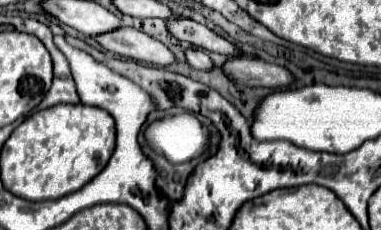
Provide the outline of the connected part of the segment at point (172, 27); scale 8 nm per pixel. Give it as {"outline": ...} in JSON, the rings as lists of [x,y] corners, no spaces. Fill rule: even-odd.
{"outline":[[[176,19],[176,21],[166,21],[166,27],[168,31],[180,39],[180,41],[188,41],[196,47],[202,47],[202,49],[208,49],[208,51],[216,51],[216,53],[222,53],[222,55],[240,55],[238,49],[228,43],[226,39],[218,37],[212,29],[208,29],[206,25],[202,23],[196,23],[192,19]]]}

